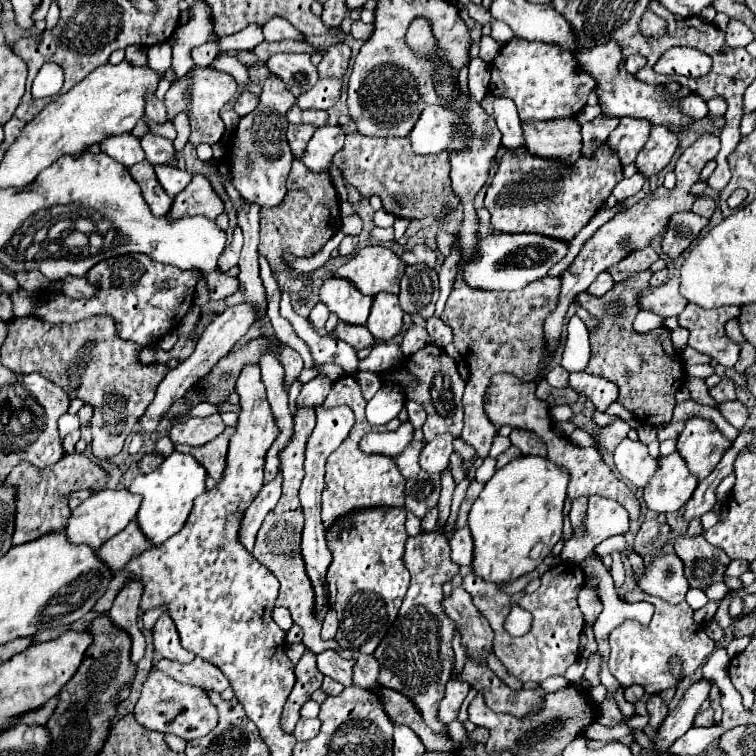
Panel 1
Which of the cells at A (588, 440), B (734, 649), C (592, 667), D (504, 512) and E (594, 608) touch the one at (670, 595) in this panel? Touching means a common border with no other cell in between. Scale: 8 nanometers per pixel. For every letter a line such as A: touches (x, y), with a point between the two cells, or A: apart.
A: apart
B: apart
C: apart
D: apart
E: apart

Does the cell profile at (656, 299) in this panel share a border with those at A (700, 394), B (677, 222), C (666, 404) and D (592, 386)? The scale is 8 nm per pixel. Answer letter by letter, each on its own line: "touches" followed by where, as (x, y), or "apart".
A: apart
B: apart
C: touches (637, 298)
D: apart

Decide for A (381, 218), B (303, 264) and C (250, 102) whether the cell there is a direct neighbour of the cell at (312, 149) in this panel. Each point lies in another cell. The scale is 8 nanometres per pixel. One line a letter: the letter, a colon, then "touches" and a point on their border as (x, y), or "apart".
A: apart
B: apart
C: apart

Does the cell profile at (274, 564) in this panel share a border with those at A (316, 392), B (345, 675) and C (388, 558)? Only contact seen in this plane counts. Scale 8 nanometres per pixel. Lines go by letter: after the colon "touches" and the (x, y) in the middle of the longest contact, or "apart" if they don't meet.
A: touches (305, 407)
B: touches (336, 652)
C: touches (341, 646)

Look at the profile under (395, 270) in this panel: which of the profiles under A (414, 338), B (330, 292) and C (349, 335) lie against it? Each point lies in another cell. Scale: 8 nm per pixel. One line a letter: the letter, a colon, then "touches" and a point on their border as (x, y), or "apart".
A: apart
B: touches (353, 285)
C: apart

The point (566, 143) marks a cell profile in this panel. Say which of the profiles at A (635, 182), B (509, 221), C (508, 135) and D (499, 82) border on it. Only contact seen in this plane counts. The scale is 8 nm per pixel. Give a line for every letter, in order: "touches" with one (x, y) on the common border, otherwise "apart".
A: apart
B: touches (547, 158)
C: touches (523, 136)
D: touches (549, 119)

